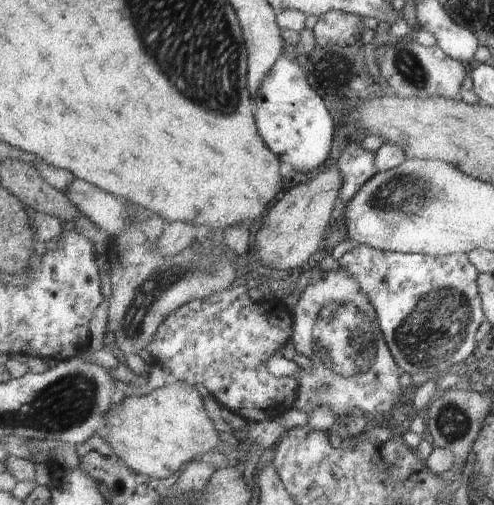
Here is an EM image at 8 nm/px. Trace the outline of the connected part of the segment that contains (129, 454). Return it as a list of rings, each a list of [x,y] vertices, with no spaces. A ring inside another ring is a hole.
[[[169,379],[162,387],[117,398],[104,417],[110,429],[103,438],[131,470],[153,478],[181,473],[191,461],[216,450],[219,444],[219,431],[207,416],[203,397],[189,381]]]

